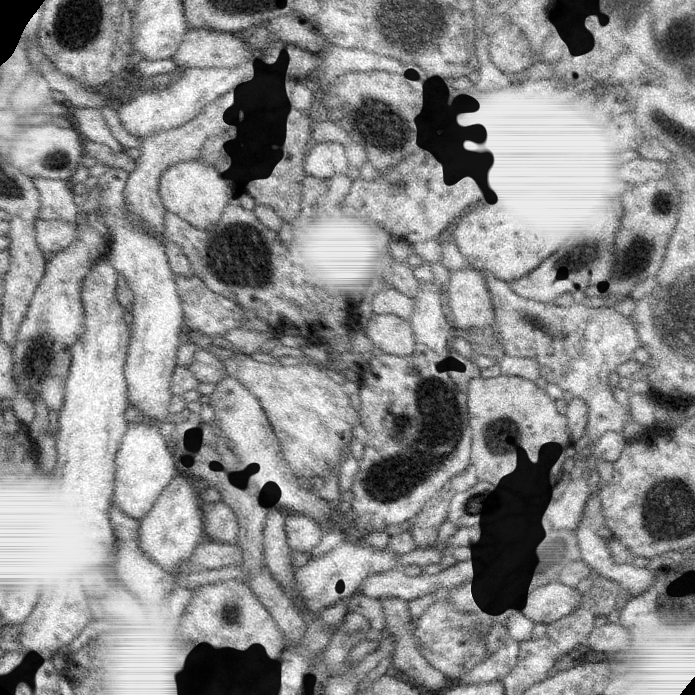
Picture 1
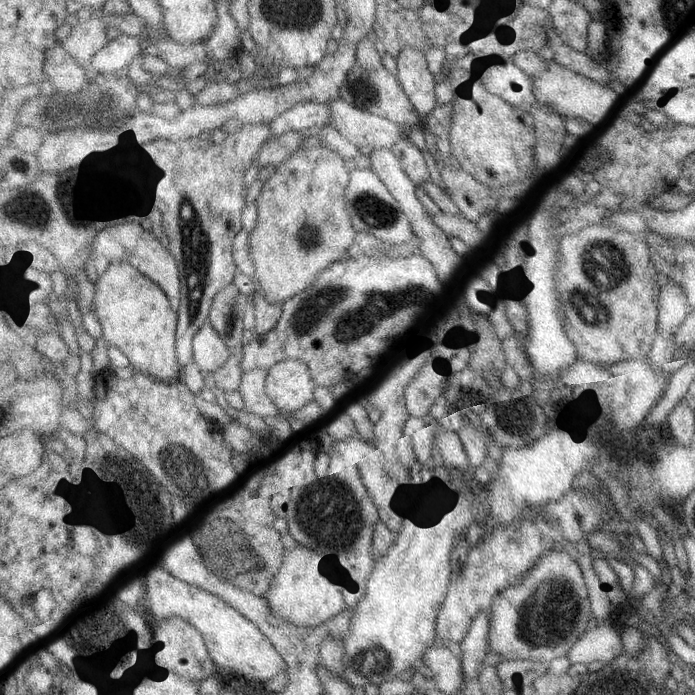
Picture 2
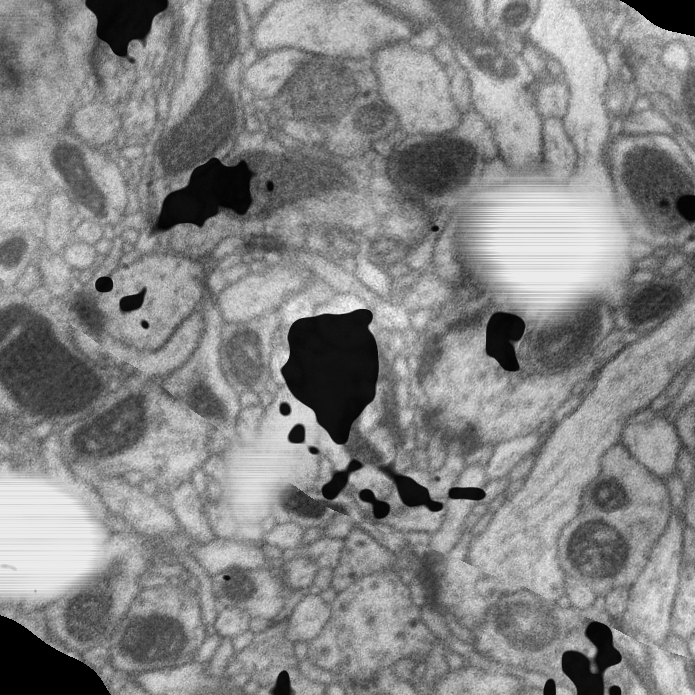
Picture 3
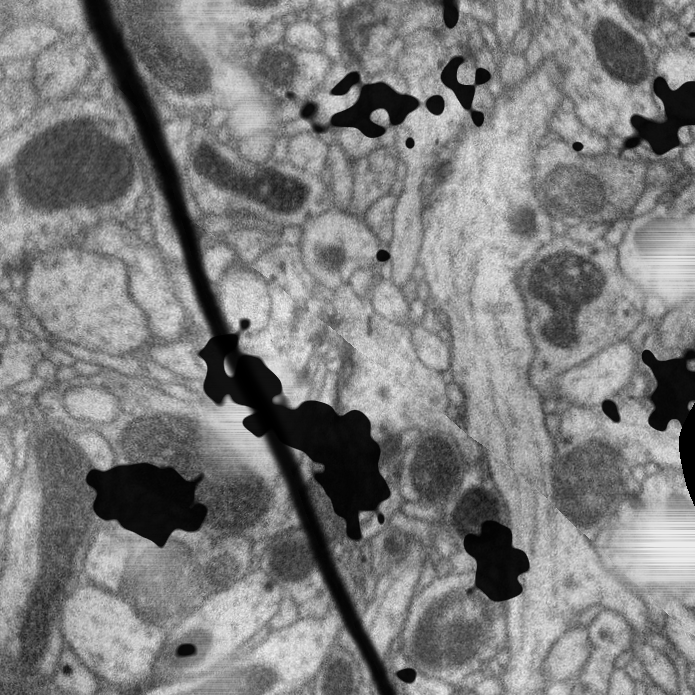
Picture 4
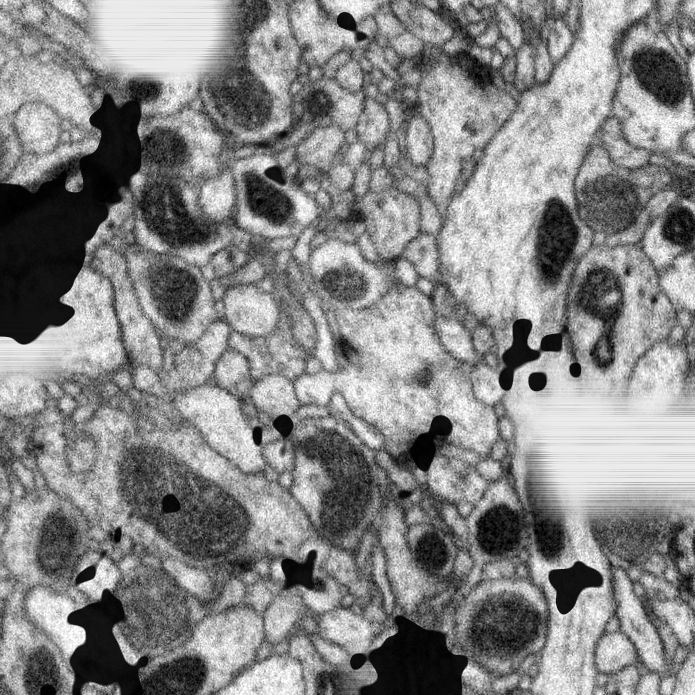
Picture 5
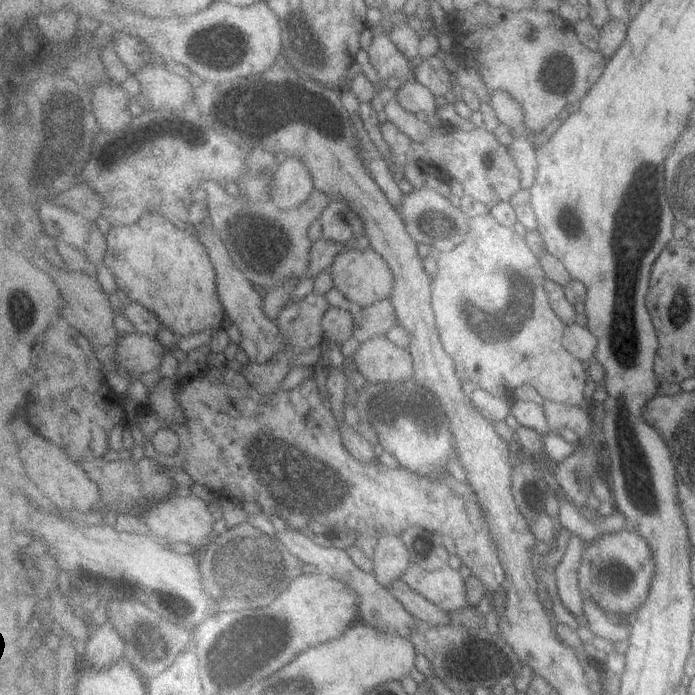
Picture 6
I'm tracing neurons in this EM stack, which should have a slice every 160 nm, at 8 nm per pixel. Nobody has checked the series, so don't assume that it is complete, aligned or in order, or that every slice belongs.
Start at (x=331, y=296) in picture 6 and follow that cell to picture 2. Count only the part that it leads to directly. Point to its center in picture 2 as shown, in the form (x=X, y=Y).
(x=364, y=305)

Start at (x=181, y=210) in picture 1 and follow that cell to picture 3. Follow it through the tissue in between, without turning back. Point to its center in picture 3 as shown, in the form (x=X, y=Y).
(x=417, y=86)

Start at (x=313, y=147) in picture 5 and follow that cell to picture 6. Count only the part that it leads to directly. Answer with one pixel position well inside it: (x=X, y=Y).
(x=414, y=97)

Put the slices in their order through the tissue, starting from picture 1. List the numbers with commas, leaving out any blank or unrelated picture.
1, 2, 3, 4, 5, 6

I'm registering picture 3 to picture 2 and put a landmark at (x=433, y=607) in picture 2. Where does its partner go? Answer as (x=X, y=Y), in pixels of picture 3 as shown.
(x=544, y=140)

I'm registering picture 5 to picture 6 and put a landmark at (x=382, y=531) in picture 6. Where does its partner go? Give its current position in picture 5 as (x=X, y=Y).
(x=275, y=567)

